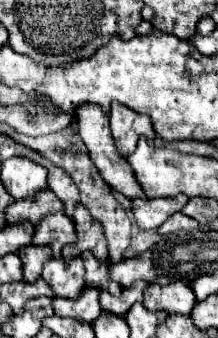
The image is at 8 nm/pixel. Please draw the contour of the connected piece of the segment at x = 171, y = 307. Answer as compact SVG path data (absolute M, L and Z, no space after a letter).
M174 281L168 285L148 283L144 289L144 307L150 311L166 311L166 313L184 313L188 315L196 303L196 297L188 283Z

